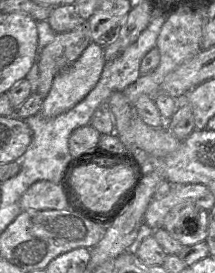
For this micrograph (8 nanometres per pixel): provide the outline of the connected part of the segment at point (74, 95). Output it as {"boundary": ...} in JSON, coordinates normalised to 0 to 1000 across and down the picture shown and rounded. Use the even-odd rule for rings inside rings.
{"boundary":[[[419,154],[353,223],[256,278],[181,418],[242,432],[363,381],[447,315],[484,238],[479,172]]]}

